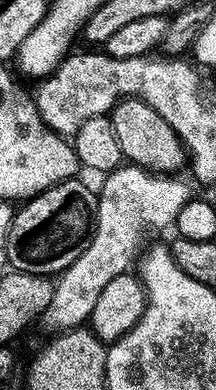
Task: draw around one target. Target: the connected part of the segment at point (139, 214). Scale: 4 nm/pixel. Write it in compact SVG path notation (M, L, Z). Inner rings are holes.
M139 166L116 168L107 173L105 180L108 181L98 188L90 246L86 246L76 261L59 273L60 281L56 288L54 284L48 297L42 320L56 328L52 330L81 327L91 317L102 289L113 278L118 278L118 274L129 271L137 263L145 247L144 238L151 232L160 232L171 224L175 225L180 212L193 199L192 188L182 176L157 174Z

